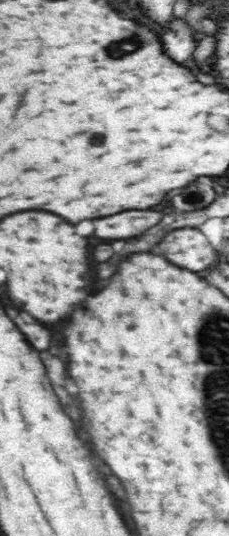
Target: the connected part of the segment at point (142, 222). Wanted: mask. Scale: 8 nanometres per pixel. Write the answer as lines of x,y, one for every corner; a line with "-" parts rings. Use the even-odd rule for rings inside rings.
123,211
119,215
111,215
95,221
95,235
101,239
131,239
141,235
143,231
155,227
163,219
161,211

